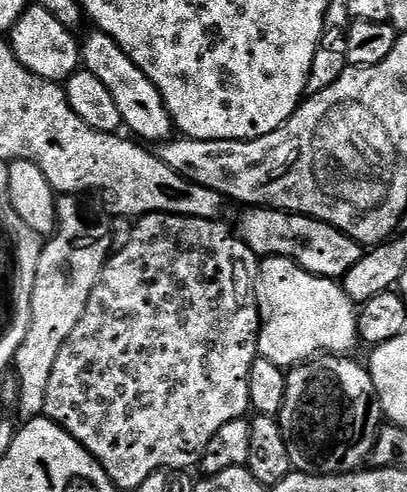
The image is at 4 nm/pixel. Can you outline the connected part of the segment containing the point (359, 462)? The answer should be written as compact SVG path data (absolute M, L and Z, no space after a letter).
M324 354L309 358L287 371L286 400L282 404L278 421L286 440L286 452L290 452L293 471L302 474L352 474L365 469L370 452L374 448L376 432L382 425L380 403L376 401L376 389L371 374L352 356Z

